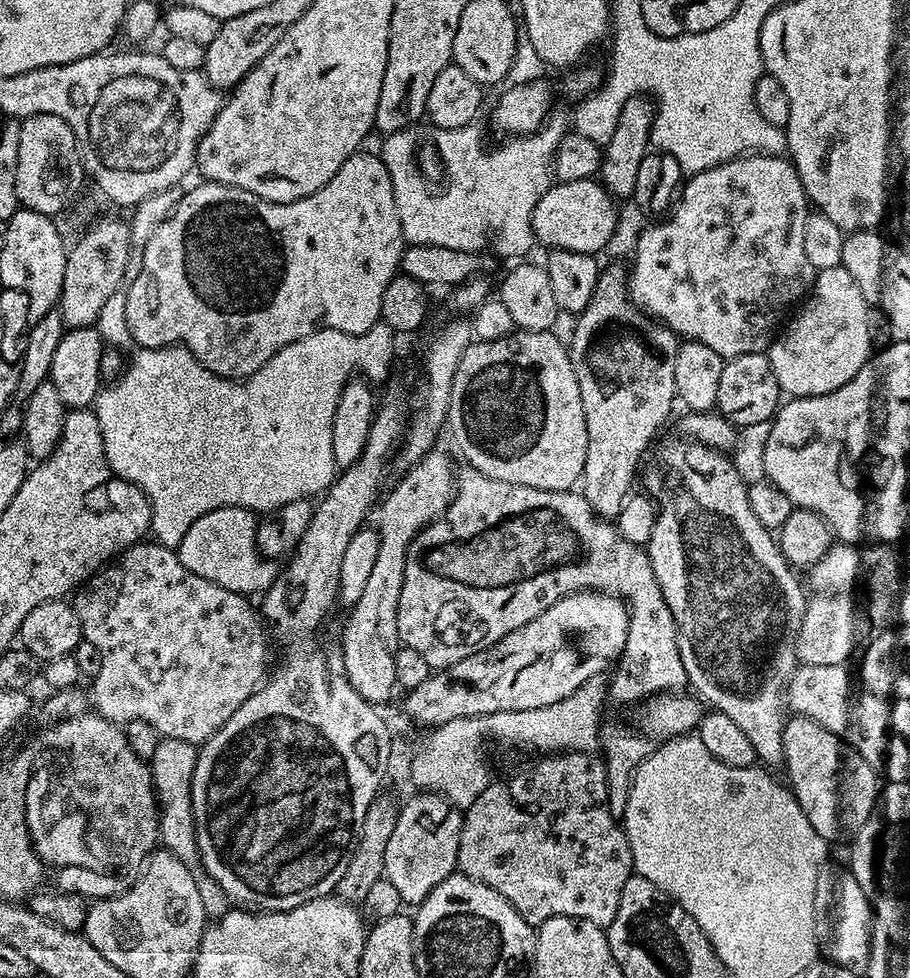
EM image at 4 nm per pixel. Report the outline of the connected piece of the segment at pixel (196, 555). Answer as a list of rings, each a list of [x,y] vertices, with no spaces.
[[[226,506],[202,514],[202,518],[186,530],[186,538],[180,543],[178,555],[182,566],[198,574],[198,578],[206,578],[206,582],[214,582],[214,586],[222,586],[222,590],[234,590],[239,596],[251,597],[252,592],[267,592],[276,581],[278,568],[258,550],[257,523],[257,513],[238,506]]]

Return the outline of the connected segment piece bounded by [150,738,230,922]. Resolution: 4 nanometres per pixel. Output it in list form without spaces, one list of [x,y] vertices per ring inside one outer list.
[[[165,740],[158,742],[158,750],[150,761],[152,784],[156,787],[156,802],[160,810],[160,839],[163,851],[174,854],[190,874],[194,874],[194,882],[198,886],[198,895],[202,901],[202,910],[209,921],[220,920],[230,910],[230,901],[226,893],[210,878],[202,866],[202,858],[198,850],[196,837],[196,819],[192,809],[192,779],[196,765],[197,745],[181,740]]]

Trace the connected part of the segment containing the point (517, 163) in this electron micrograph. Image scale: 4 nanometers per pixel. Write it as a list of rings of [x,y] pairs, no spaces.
[[[549,115],[543,126],[529,136],[505,139],[505,144],[489,152],[479,123],[454,130],[439,129],[434,147],[442,161],[443,175],[448,175],[448,188],[441,192],[431,192],[429,181],[421,173],[415,131],[387,133],[383,137],[382,159],[390,174],[405,241],[467,252],[489,248],[500,258],[527,257],[524,255],[537,247],[532,229],[534,206],[554,183],[556,151],[566,131],[563,118],[556,115]]]

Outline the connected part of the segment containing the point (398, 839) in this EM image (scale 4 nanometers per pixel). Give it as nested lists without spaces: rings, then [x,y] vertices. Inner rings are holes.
[[[414,794],[408,801],[401,803],[397,811],[397,821],[394,822],[394,832],[390,835],[390,842],[386,845],[385,868],[383,879],[398,889],[402,894],[405,905],[418,906],[446,877],[457,871],[458,842],[464,817],[461,809],[456,808],[451,801],[437,794]]]

